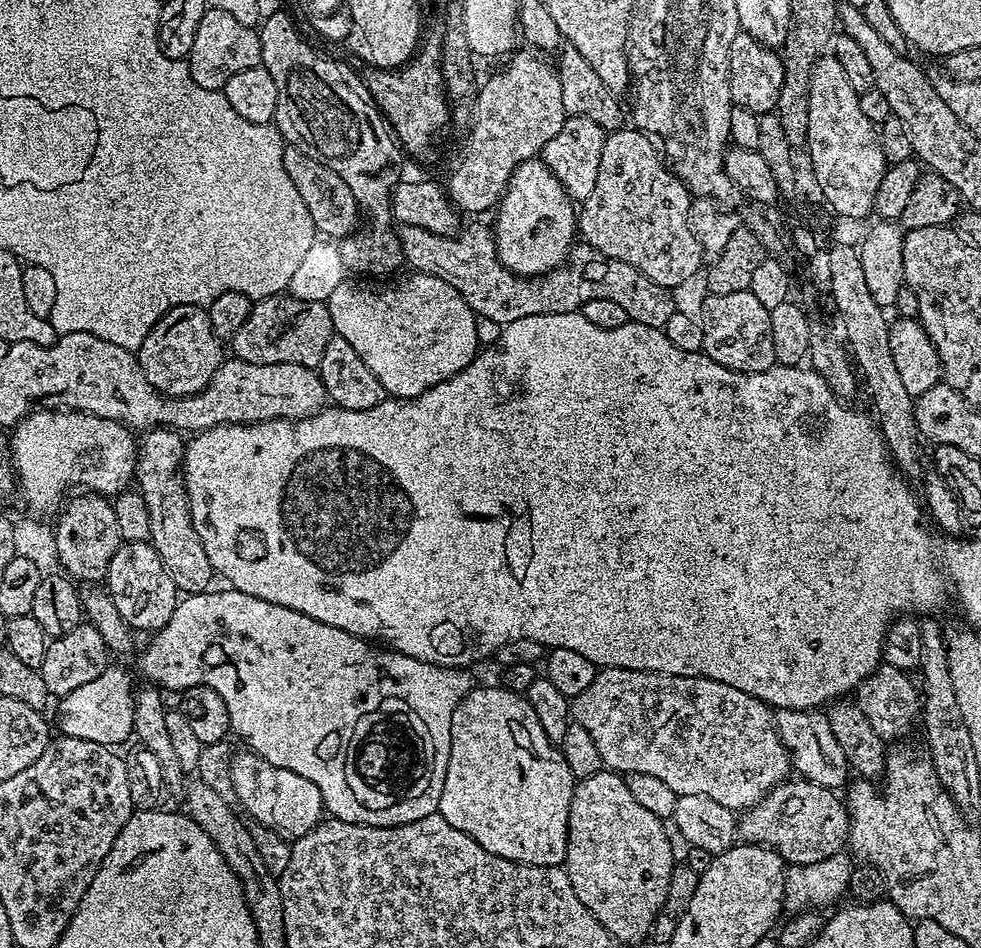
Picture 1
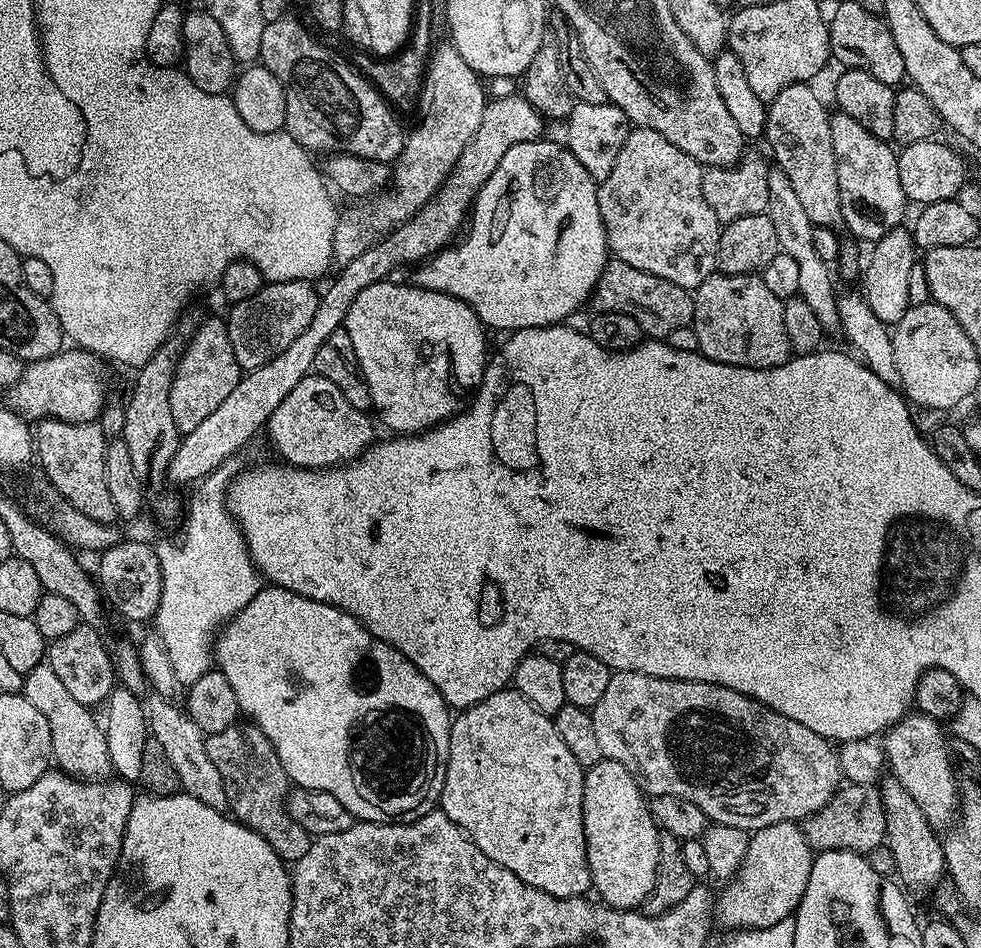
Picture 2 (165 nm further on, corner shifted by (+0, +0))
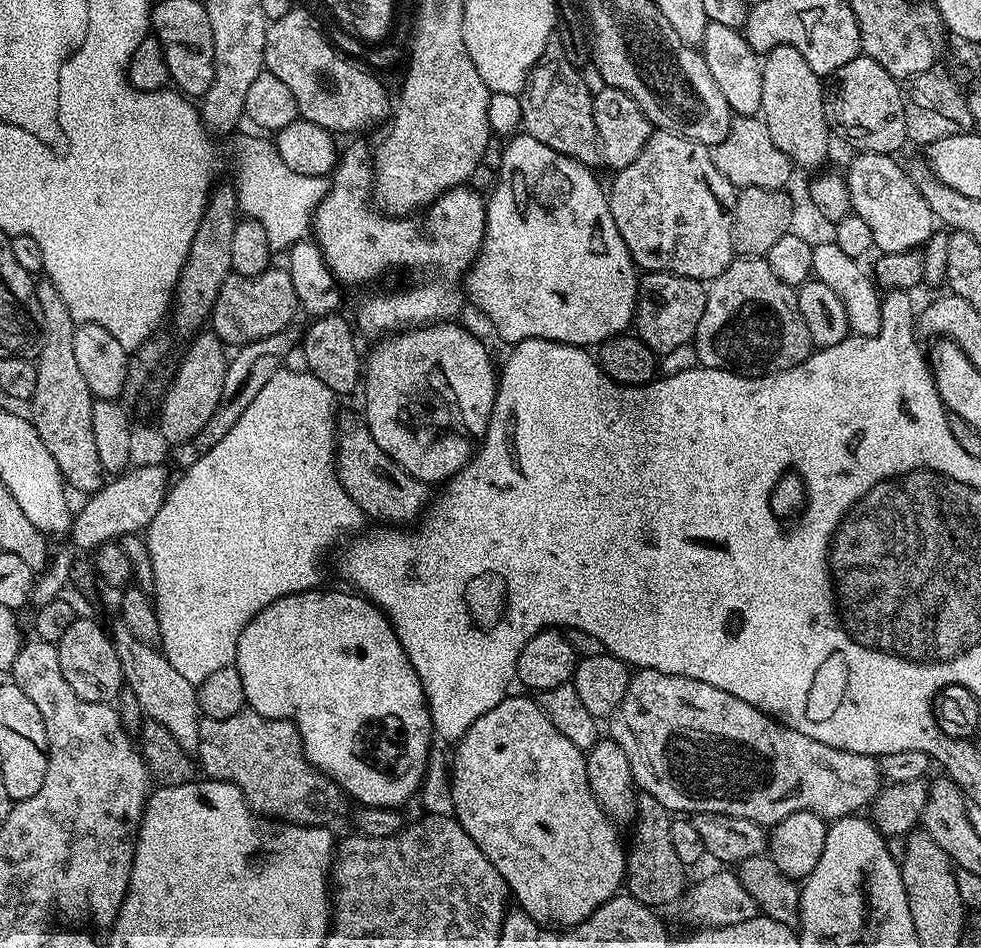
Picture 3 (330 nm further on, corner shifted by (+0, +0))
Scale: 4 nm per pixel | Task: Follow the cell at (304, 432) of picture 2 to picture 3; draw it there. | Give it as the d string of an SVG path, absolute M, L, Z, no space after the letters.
M341 423L339 425L336 434L336 476L340 480L340 485L346 490L346 494L350 494L350 498L364 511L365 517L369 521L380 520L376 522L384 526L411 525L408 523L411 520L419 521L422 513L430 504L429 485L423 484L420 480L416 480L410 474L402 471L378 446L378 442L374 442L374 438L363 423Z

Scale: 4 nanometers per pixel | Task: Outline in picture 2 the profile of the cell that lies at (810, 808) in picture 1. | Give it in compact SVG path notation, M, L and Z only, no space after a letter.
M845 783L834 793L830 802L814 815L803 821L804 835L817 853L830 850L850 850L861 854L870 853L885 843L886 814L882 806L880 789L876 784Z

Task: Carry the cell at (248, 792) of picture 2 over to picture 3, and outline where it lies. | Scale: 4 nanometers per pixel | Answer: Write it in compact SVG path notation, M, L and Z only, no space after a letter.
M251 710L234 714L234 718L201 719L198 726L198 746L194 756L198 761L199 771L201 768L207 779L233 784L244 795L244 800L251 806L252 811L257 812L259 816L267 816L270 820L297 824L303 828L318 828L331 825L332 815L340 808L340 789L329 776L323 776L304 759L300 735L289 720L266 718Z

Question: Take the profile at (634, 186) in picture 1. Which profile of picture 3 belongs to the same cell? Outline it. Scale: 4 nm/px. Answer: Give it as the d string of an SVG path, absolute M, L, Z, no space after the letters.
M656 130L646 142L646 146L642 146L642 152L638 154L638 158L634 158L634 162L630 162L630 166L619 169L613 176L616 177L612 180L612 189L609 187L606 192L610 214L614 218L614 226L618 226L618 234L622 234L622 242L626 242L628 253L631 254L632 262L637 269L644 272L669 272L707 282L713 280L718 274L722 274L722 270L726 270L726 266L730 266L730 262L737 255L736 247L732 241L732 231L734 230L734 210L736 209L738 189L732 185L730 178L726 178L720 173L718 166L714 166L714 158L709 145L699 144L673 132Z

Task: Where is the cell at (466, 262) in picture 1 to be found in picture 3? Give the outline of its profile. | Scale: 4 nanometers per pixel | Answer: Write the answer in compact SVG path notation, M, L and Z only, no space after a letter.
M644 272L636 286L636 315L634 332L651 352L660 356L670 354L678 346L686 346L696 339L698 322L702 322L702 310L706 310L706 288L701 281L669 272Z

